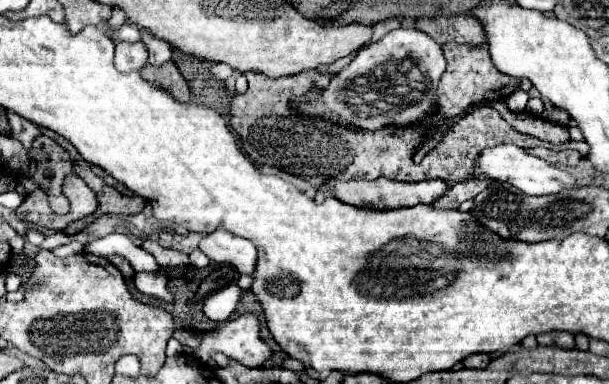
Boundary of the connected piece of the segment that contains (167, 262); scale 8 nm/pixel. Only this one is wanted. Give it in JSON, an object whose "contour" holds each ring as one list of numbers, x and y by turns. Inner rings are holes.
{"contour":[[143,240,141,244,143,250,149,250,151,256,157,260,159,266,163,268,177,268,177,266,187,266,189,264,189,256,179,252,179,250,171,250,171,248,163,248,159,246,159,242,155,240]]}

